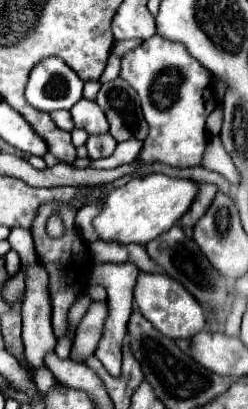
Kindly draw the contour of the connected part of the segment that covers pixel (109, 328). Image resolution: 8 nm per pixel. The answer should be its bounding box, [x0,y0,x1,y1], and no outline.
[90,263,140,377]

